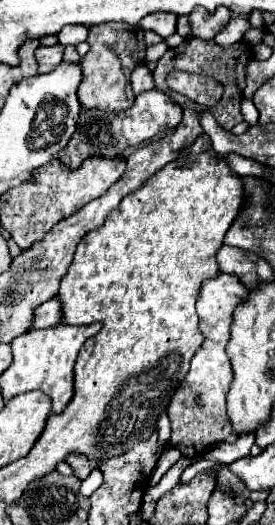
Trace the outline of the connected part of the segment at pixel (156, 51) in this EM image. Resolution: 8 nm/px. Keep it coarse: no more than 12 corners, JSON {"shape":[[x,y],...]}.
{"shape":[[165,41],[147,47],[149,69],[155,69],[159,57],[167,51]]}

